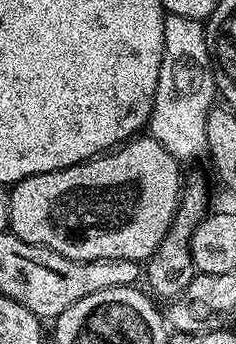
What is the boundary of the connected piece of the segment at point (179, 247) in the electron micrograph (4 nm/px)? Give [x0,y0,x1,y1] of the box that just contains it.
[144,174,210,301]

